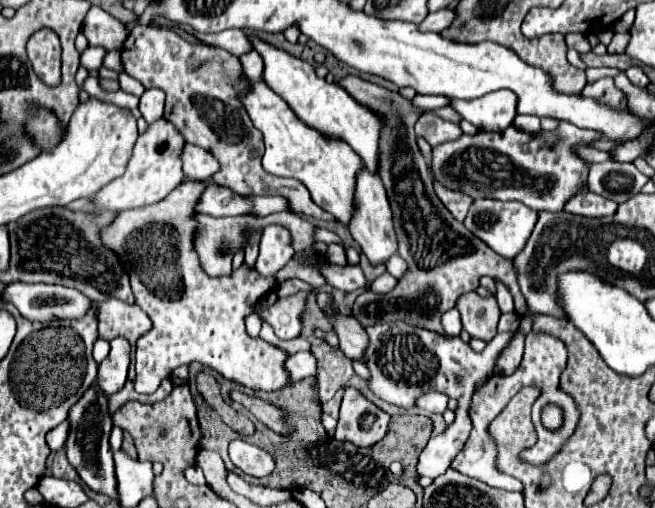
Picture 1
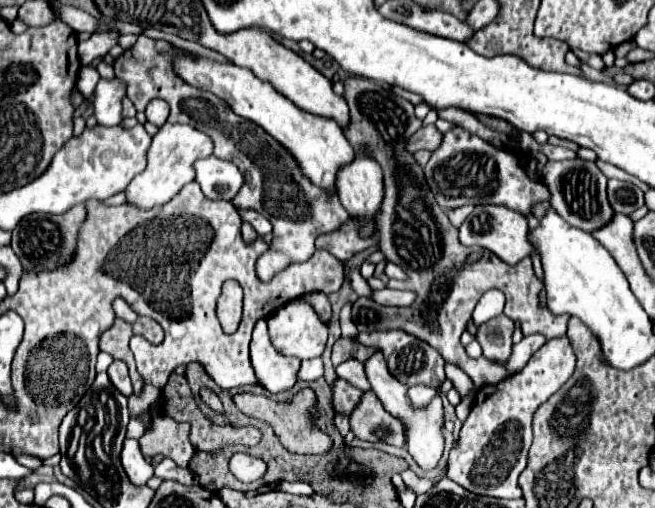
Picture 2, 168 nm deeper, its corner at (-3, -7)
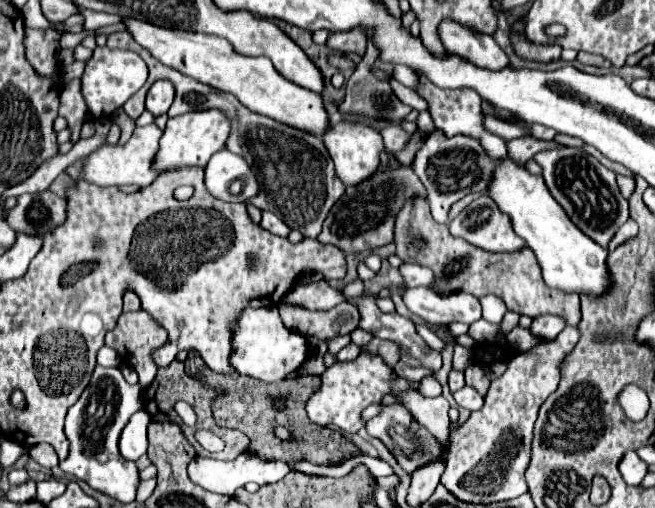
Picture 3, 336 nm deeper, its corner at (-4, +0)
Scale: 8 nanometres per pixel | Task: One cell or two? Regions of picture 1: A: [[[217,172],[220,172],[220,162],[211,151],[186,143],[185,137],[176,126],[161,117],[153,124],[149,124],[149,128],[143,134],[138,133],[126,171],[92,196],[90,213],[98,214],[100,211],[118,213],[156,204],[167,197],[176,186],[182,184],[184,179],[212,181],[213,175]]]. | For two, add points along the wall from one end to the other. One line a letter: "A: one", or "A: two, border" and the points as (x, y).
A: two, border (186, 143), (180, 156), (181, 169), (186, 178)

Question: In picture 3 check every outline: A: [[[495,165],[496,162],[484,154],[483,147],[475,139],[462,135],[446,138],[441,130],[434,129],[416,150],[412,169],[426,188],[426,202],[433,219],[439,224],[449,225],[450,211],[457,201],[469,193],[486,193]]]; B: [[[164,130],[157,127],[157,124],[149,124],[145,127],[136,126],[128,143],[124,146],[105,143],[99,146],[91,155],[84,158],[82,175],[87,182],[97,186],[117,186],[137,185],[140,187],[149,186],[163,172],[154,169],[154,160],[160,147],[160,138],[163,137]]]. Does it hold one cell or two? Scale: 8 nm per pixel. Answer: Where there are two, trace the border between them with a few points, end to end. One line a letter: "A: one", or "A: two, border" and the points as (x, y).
A: one
B: one

